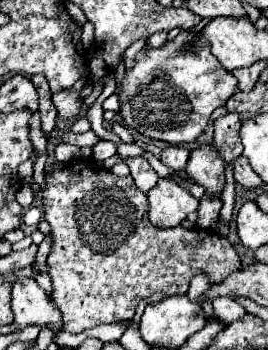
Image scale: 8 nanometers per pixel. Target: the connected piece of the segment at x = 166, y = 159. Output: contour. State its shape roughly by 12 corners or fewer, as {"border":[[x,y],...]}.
{"border":[[184,146],[162,150],[162,164],[184,170],[190,150]]}

